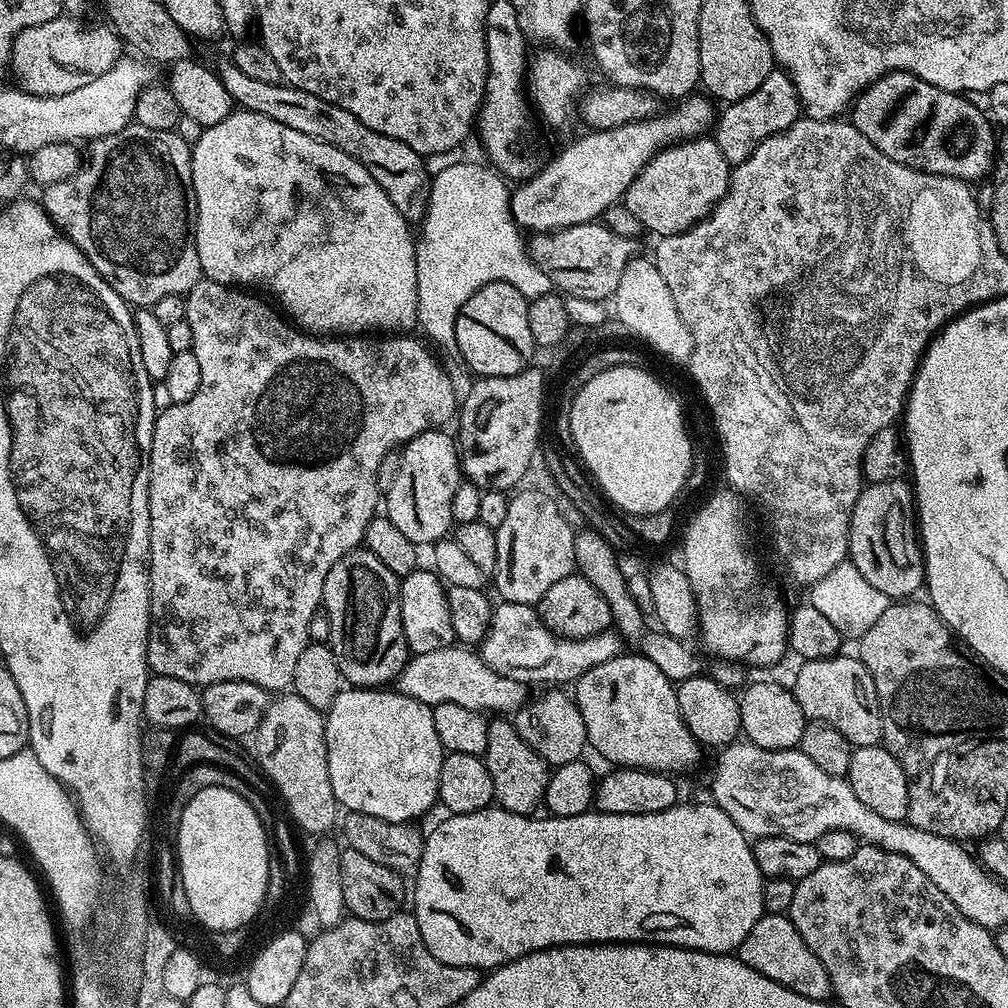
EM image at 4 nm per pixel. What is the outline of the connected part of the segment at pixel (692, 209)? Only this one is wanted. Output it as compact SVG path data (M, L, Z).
M707 135L695 140L671 144L656 153L651 162L634 178L622 203L638 218L641 229L656 232L657 237L673 236L703 220L728 189L730 165L718 150L715 139Z

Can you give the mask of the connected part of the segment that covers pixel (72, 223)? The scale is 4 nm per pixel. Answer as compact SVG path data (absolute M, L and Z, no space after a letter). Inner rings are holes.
M135 122L115 132L112 136L98 136L87 145L86 159L81 163L80 169L73 176L60 182L54 182L43 189L44 200L42 207L44 213L52 220L53 224L71 240L78 250L92 263L94 270L113 290L119 294L129 306L151 306L158 302L158 298L166 298L166 294L184 296L202 279L200 259L196 249L193 229L190 227L190 205L195 201L194 186L192 185L192 149L184 142L175 130L163 132L162 130L146 130L146 126Z

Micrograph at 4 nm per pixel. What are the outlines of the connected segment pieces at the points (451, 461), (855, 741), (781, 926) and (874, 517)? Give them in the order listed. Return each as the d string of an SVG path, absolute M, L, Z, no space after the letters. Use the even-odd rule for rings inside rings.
M444 430L423 432L403 445L400 460L394 486L386 494L386 515L410 542L431 546L445 539L454 528L450 506L454 503L454 490L458 490L462 479L457 441L453 437L451 440Z
M837 654L821 660L805 660L796 672L796 681L790 684L798 706L802 706L809 721L829 724L838 730L849 744L865 748L880 744L884 738L882 714L876 687L868 667L855 655Z
M765 914L758 922L754 922L754 930L750 930L750 934L746 934L740 943L738 959L746 966L758 970L758 974L766 974L766 978L794 990L794 994L802 998L828 1000L832 996L832 983L826 974L826 966L814 958L814 950L802 942L802 934L794 930L787 915Z
M907 479L868 484L860 489L848 527L848 560L889 600L907 599L919 588L921 591L925 583L924 554L918 539L914 488Z

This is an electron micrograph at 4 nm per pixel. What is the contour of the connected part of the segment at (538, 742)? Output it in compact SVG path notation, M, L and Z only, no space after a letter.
M556 686L541 692L544 693L541 696L533 695L514 713L518 734L526 742L526 746L533 748L550 766L569 764L581 759L585 755L584 748L586 752L589 747L589 742L586 722L582 722L582 714L575 699Z

